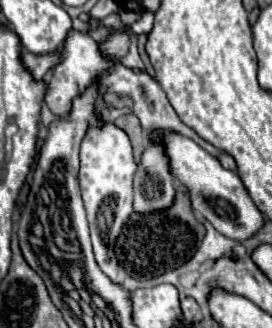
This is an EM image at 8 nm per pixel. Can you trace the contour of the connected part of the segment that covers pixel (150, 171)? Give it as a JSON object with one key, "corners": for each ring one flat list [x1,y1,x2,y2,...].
{"corners":[[147,142,141,164,135,174,135,210,147,214,171,206,175,196,173,176,167,166,167,156,157,142]]}

